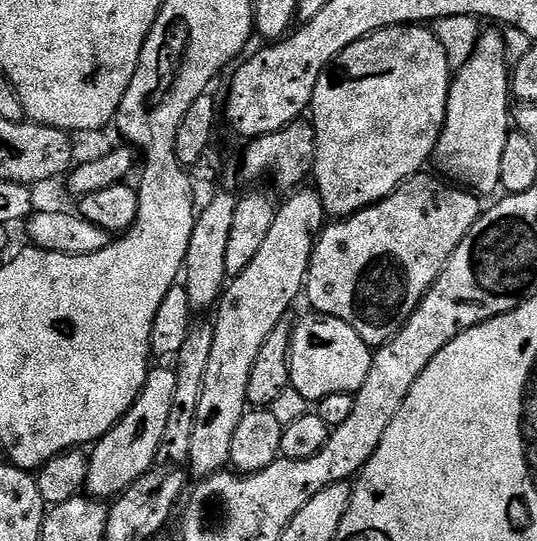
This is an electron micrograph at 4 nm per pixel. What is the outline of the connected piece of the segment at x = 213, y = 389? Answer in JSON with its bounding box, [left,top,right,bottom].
[190,186,326,478]

